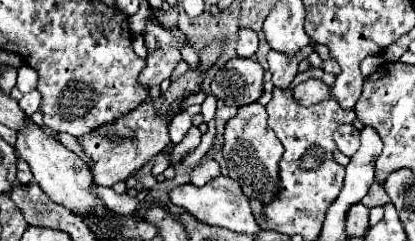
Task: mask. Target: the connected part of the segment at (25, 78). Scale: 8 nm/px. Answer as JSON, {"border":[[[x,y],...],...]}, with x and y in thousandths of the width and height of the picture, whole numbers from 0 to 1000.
{"border":[[[53,270],[43,286],[43,328],[39,328],[39,361],[53,378],[53,386],[67,386],[67,378],[82,378],[92,353],[92,303],[67,278],[67,270]]]}

